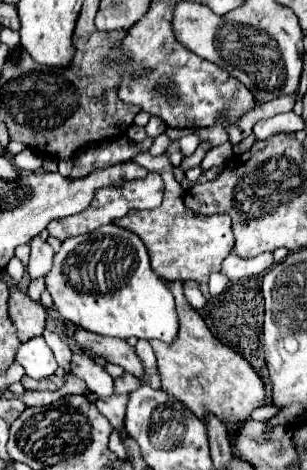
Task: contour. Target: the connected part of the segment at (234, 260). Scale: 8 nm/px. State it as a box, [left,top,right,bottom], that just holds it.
[220,252,274,280]

